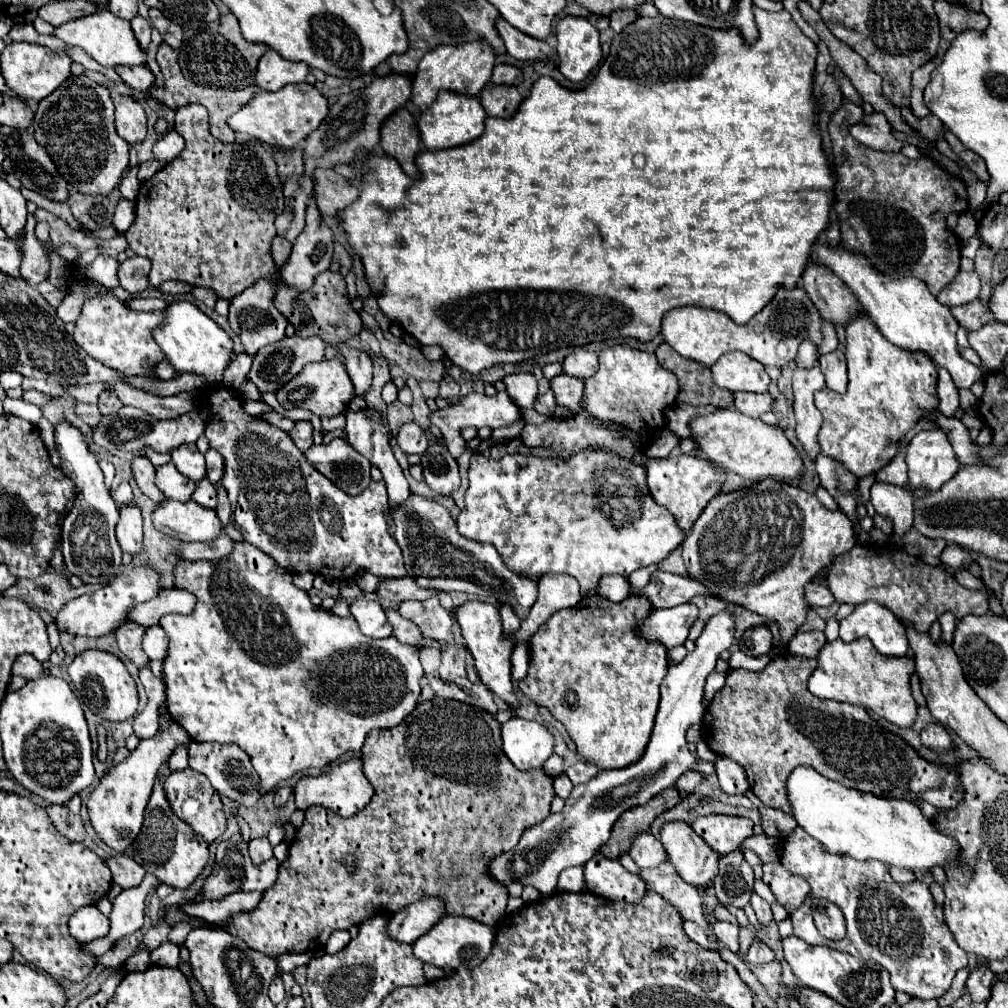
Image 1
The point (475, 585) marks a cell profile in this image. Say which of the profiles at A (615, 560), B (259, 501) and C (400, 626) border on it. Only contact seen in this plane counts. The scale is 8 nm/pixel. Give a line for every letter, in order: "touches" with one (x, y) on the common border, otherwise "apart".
A: touches (495, 550)
B: touches (398, 545)
C: apart

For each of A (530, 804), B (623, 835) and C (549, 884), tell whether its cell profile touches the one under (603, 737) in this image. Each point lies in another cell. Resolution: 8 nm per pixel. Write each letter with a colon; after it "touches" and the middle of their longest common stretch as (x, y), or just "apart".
A: apart
B: apart
C: touches (651, 729)

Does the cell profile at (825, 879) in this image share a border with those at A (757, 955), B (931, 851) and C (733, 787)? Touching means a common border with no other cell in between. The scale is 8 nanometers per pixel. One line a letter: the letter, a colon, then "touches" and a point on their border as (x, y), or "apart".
A: apart
B: touches (840, 853)
C: apart

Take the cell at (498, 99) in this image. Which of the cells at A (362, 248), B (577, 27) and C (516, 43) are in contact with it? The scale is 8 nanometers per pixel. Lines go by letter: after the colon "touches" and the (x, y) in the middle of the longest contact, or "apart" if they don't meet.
A: touches (508, 116)
B: apart
C: apart

